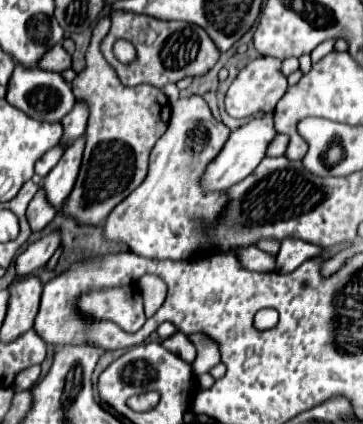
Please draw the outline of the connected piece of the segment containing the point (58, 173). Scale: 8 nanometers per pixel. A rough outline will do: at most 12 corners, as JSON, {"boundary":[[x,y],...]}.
{"boundary":[[85,138],[43,178],[45,198],[61,206],[81,164]]}

